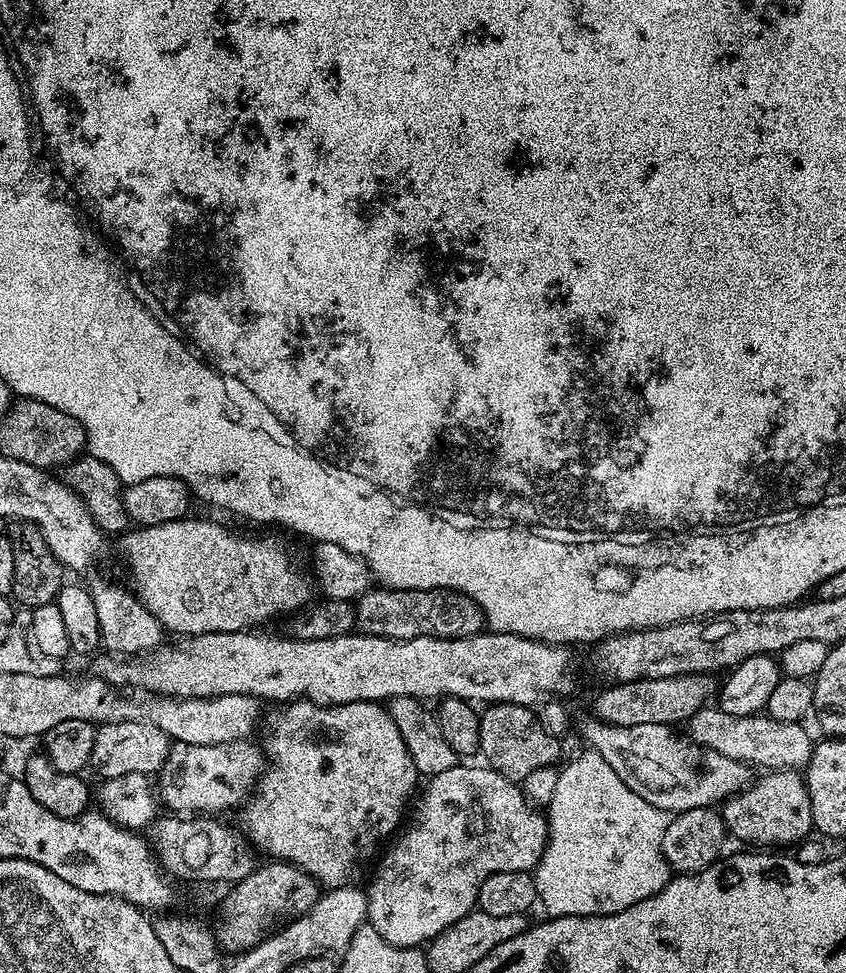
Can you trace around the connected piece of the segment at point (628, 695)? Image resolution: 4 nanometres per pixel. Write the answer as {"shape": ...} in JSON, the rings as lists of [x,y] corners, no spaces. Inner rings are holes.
{"shape":[[[700,673],[698,675],[678,675],[674,678],[662,678],[662,679],[638,679],[638,680],[631,680],[628,683],[620,683],[609,685],[602,689],[602,691],[594,700],[594,712],[593,715],[603,721],[605,724],[612,724],[618,726],[638,726],[638,725],[669,725],[669,726],[676,726],[676,723],[682,722],[685,723],[689,721],[689,719],[698,711],[699,709],[705,707],[709,700],[708,698],[712,695],[712,697],[717,693],[718,690],[718,680],[715,675],[711,673]]]}

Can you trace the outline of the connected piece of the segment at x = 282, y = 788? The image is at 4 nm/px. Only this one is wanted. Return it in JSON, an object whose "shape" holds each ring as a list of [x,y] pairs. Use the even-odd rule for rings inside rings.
{"shape":[[[297,698],[281,708],[284,709],[273,718],[272,729],[268,732],[266,771],[257,780],[254,791],[238,812],[241,822],[244,823],[242,831],[248,837],[252,847],[263,855],[265,852],[273,861],[296,864],[302,870],[309,872],[325,889],[351,888],[359,885],[361,883],[359,880],[364,876],[364,867],[367,866],[368,859],[372,855],[374,855],[373,857],[377,855],[376,847],[379,846],[380,840],[386,839],[388,835],[391,837],[401,827],[400,815],[403,814],[404,807],[407,806],[408,799],[411,798],[412,791],[416,788],[418,773],[410,758],[410,750],[406,750],[406,742],[402,742],[402,734],[398,734],[398,726],[394,726],[394,718],[388,712],[387,707],[380,702],[359,700],[349,704],[326,705],[315,704],[313,700]]]}

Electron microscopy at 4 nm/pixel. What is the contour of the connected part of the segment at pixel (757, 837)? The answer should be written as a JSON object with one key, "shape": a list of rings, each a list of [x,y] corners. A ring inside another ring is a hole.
{"shape":[[[772,770],[767,774],[764,774],[764,777],[753,779],[752,783],[748,785],[747,788],[742,792],[736,793],[734,796],[728,797],[727,800],[723,801],[722,804],[722,815],[724,818],[724,827],[726,829],[727,835],[732,836],[736,840],[745,840],[746,843],[750,844],[748,846],[767,846],[772,850],[784,850],[784,848],[789,844],[789,846],[795,846],[800,843],[802,840],[807,840],[813,835],[814,829],[812,826],[812,815],[810,814],[810,794],[808,793],[808,785],[806,783],[805,777],[801,775],[799,771],[787,771],[787,770]]]}

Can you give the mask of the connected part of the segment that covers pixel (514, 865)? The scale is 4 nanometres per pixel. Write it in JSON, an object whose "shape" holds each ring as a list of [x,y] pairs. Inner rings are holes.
{"shape":[[[457,766],[450,770],[442,770],[442,774],[431,777],[427,784],[428,789],[425,790],[424,797],[421,798],[420,805],[417,806],[416,813],[413,814],[412,821],[408,824],[408,829],[406,829],[406,824],[403,831],[395,837],[395,840],[397,839],[396,845],[384,857],[382,857],[383,855],[379,857],[379,860],[381,860],[380,865],[376,868],[376,877],[373,878],[372,885],[366,888],[368,898],[367,923],[374,930],[378,930],[378,934],[382,934],[382,938],[386,942],[390,942],[399,948],[415,948],[427,945],[440,932],[445,932],[450,925],[457,924],[467,912],[473,911],[477,907],[476,899],[480,893],[482,882],[486,882],[486,878],[490,874],[498,874],[499,872],[531,873],[535,869],[536,863],[542,858],[544,847],[548,844],[548,821],[545,813],[539,807],[529,804],[524,793],[520,791],[519,783],[507,780],[502,774],[495,772],[493,768],[487,766],[481,766],[481,768]]]}

